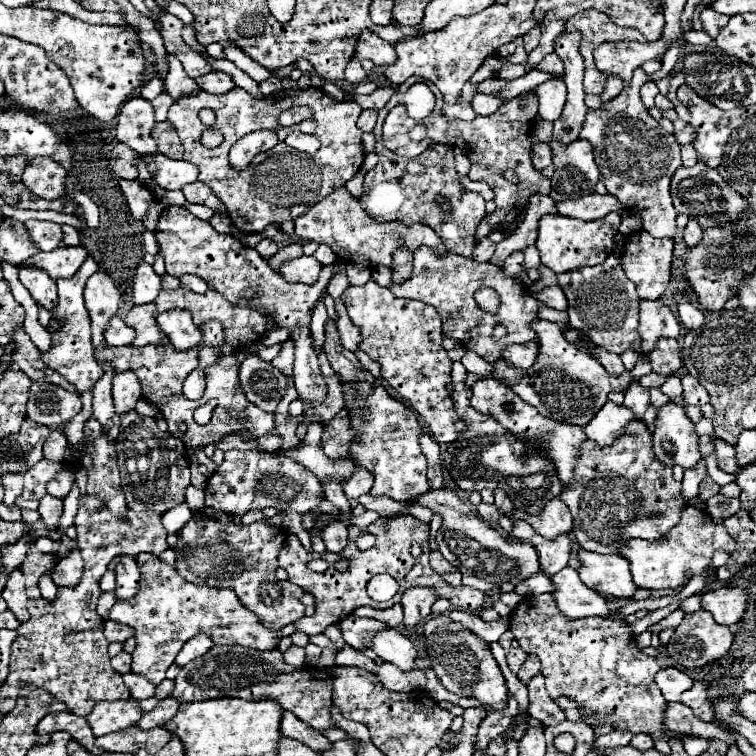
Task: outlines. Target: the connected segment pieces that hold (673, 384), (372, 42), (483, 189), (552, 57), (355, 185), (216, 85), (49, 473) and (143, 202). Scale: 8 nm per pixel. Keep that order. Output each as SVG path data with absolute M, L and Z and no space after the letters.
M670 375L670 377L666 379L666 383L660 387L660 391L662 391L664 395L668 395L668 397L676 397L676 395L680 395L680 393L682 393L680 379L678 379L676 375Z
M364 29L358 35L356 57L370 59L374 65L392 65L396 61L396 51L388 41L380 39L374 31Z
M461 176L460 182L465 189L477 192L485 199L485 201L489 201L494 198L493 191L486 183L471 181L467 176Z
M550 53L544 57L544 61L538 65L540 71L544 73L550 73L554 77L562 77L564 75L564 65L562 65L562 59L556 55L556 53Z
M358 171L358 173L346 183L346 189L348 189L348 193L352 193L352 197L360 197L360 195L362 195L362 181L364 181L364 173Z
M212 71L206 75L200 75L194 79L198 83L198 87L206 93L214 93L214 95L222 95L234 89L234 81L230 75L222 73L222 71Z
M38 461L32 469L26 471L24 475L24 499L42 499L46 495L46 483L60 471L64 469L64 463L54 463L54 461Z
M120 181L120 189L126 195L126 201L130 205L130 211L136 219L142 219L150 207L150 203L154 201L152 193L140 183L140 181Z

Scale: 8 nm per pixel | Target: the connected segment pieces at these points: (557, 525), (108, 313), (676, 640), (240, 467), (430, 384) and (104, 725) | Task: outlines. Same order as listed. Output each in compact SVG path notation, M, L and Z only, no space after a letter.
M560 497L548 501L542 509L542 513L536 517L536 515L528 515L520 509L512 509L510 513L510 521L516 521L516 519L522 519L526 523L532 525L532 529L542 535L544 539L554 539L562 533L570 533L572 531L572 515L570 515L570 509L560 501Z
M94 273L84 289L84 299L86 299L86 309L90 313L92 321L92 345L106 345L102 337L102 329L110 317L118 311L120 303L120 293L106 273Z
M704 609L690 613L684 617L684 621L678 625L676 633L672 635L670 643L666 645L666 651L670 655L670 659L684 669L694 669L694 667L704 667L708 663L714 663L716 659L724 657L730 651L730 645L734 641L734 635L728 627L718 625L710 613L706 613Z
M228 451L224 463L206 483L206 507L220 509L230 515L244 515L250 509L274 507L278 511L298 511L306 513L316 509L324 499L322 483L310 473L302 469L290 457L278 457L276 453L260 453L260 451Z
M368 281L362 287L348 287L342 293L352 323L362 331L360 349L380 363L386 379L418 411L440 445L452 443L466 431L464 419L456 413L448 393L452 361L442 349L442 319L438 311L422 301L398 299L388 287Z
M126 699L126 701L102 701L94 705L92 713L86 715L88 725L92 727L94 737L102 737L106 733L122 731L126 727L132 727L142 717L142 709L138 707L138 701Z

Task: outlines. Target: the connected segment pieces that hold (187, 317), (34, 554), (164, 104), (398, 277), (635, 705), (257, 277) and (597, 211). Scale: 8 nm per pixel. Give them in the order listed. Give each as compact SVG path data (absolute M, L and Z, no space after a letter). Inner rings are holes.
M186 309L164 311L156 317L156 321L178 351L190 349L202 339L202 333L198 333L198 327L192 323L192 315Z
M33 548L28 551L24 563L20 565L20 571L26 577L26 593L28 593L30 599L40 597L38 581L40 581L42 575L50 573L56 563L58 563L58 557L54 553L42 553L42 551Z
M164 89L154 101L152 101L152 107L154 107L154 115L156 115L156 121L164 121L166 119L166 113L170 109L170 105L174 103L174 99L168 95L168 91Z
M394 251L394 261L392 261L390 269L392 269L392 283L408 281L412 277L410 255L402 255L402 251Z
M528 595L512 611L510 631L526 653L540 657L546 691L552 699L560 695L570 697L588 713L610 717L614 729L652 735L654 747L664 755L670 753L670 745L662 737L666 701L658 685L654 685L654 673L660 667L654 657L644 655L636 647L626 621L604 617L568 619L552 595Z
M168 205L164 207L158 227L156 227L156 239L158 239L158 253L166 261L166 273L180 277L186 273L202 277L210 287L214 287L220 295L224 295L230 303L238 303L240 307L254 307L258 305L266 309L274 309L278 313L278 327L292 329L292 341L296 343L296 361L294 361L294 385L298 391L298 399L308 405L318 405L326 397L326 381L320 373L318 357L312 347L310 337L310 309L320 299L320 295L326 291L330 279L336 271L340 271L340 263L322 267L320 277L314 285L286 285L282 277L268 265L266 259L260 257L256 249L250 249L242 245L234 235L220 235L212 229L208 221L202 221L194 217L190 211L186 211L180 205ZM242 289L258 289L258 297L250 303L242 301L238 293Z
M590 193L586 197L580 197L576 201L562 201L562 203L556 203L558 207L558 213L560 215L566 215L566 217L576 217L576 219L584 219L584 221L590 221L590 219L602 219L606 217L608 213L622 213L622 205L620 201L606 193L606 195L598 195L598 193Z

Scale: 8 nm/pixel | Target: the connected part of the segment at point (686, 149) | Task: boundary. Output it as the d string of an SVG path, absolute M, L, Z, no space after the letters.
M683 145L681 147L681 158L684 167L692 167L698 163L696 151L694 151L692 145Z

